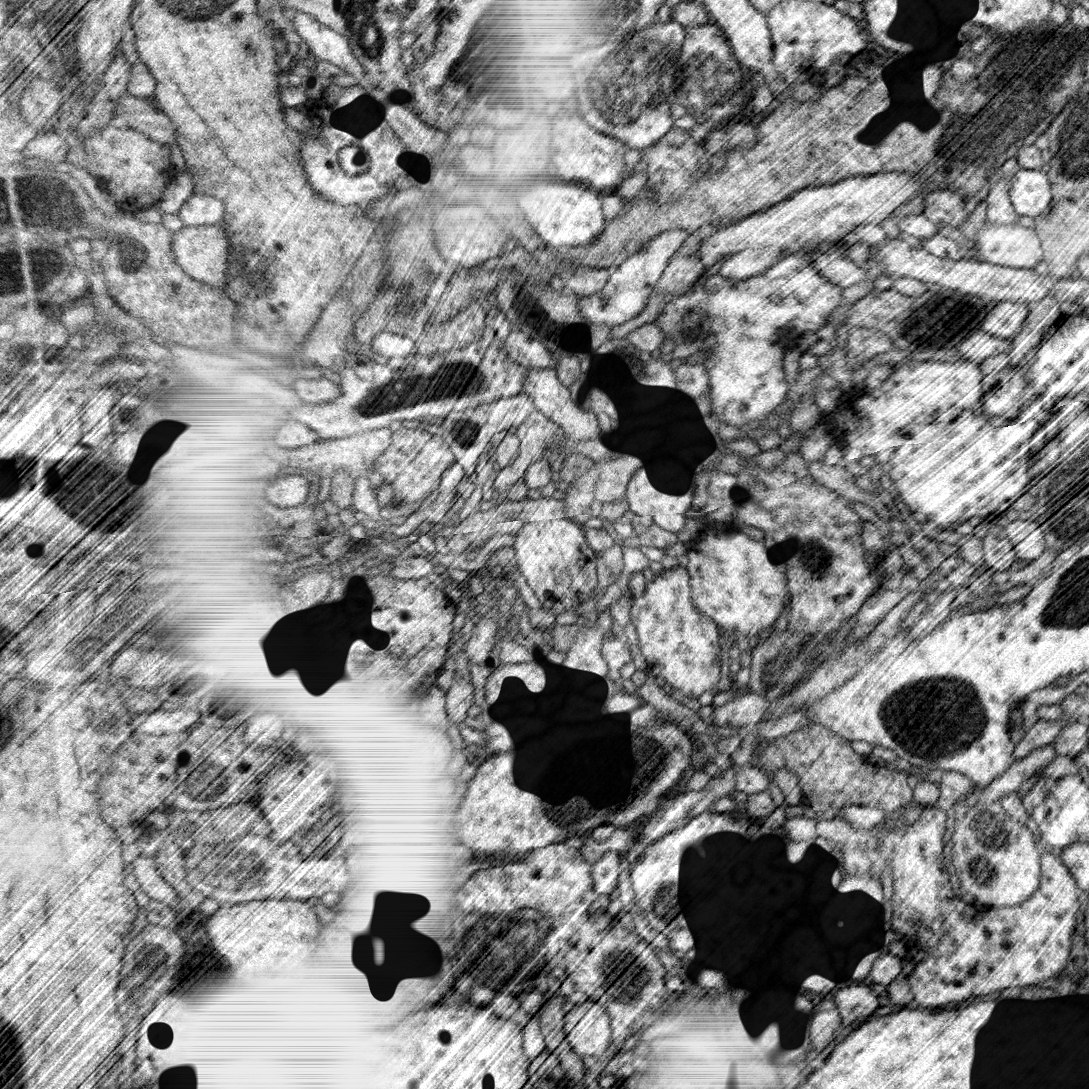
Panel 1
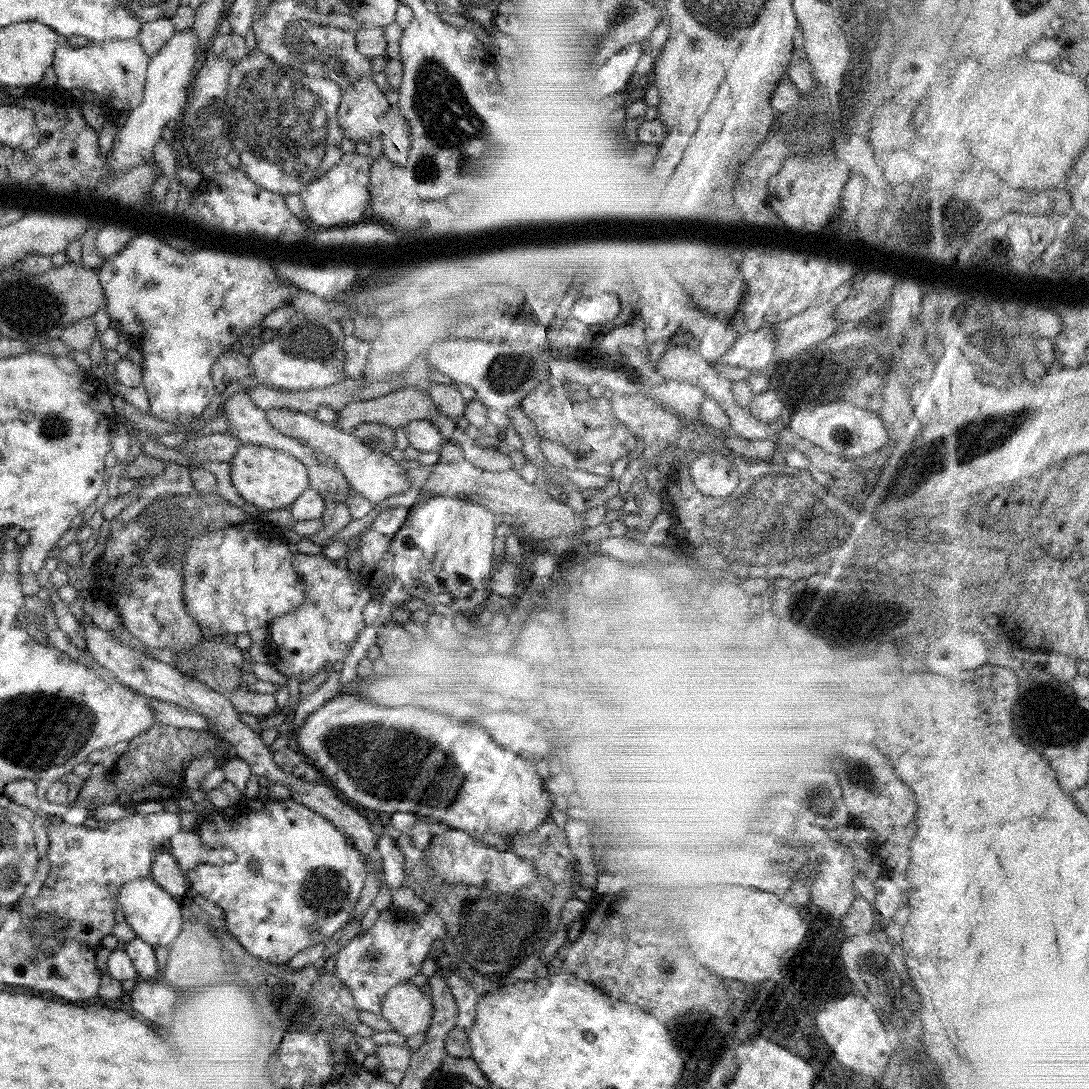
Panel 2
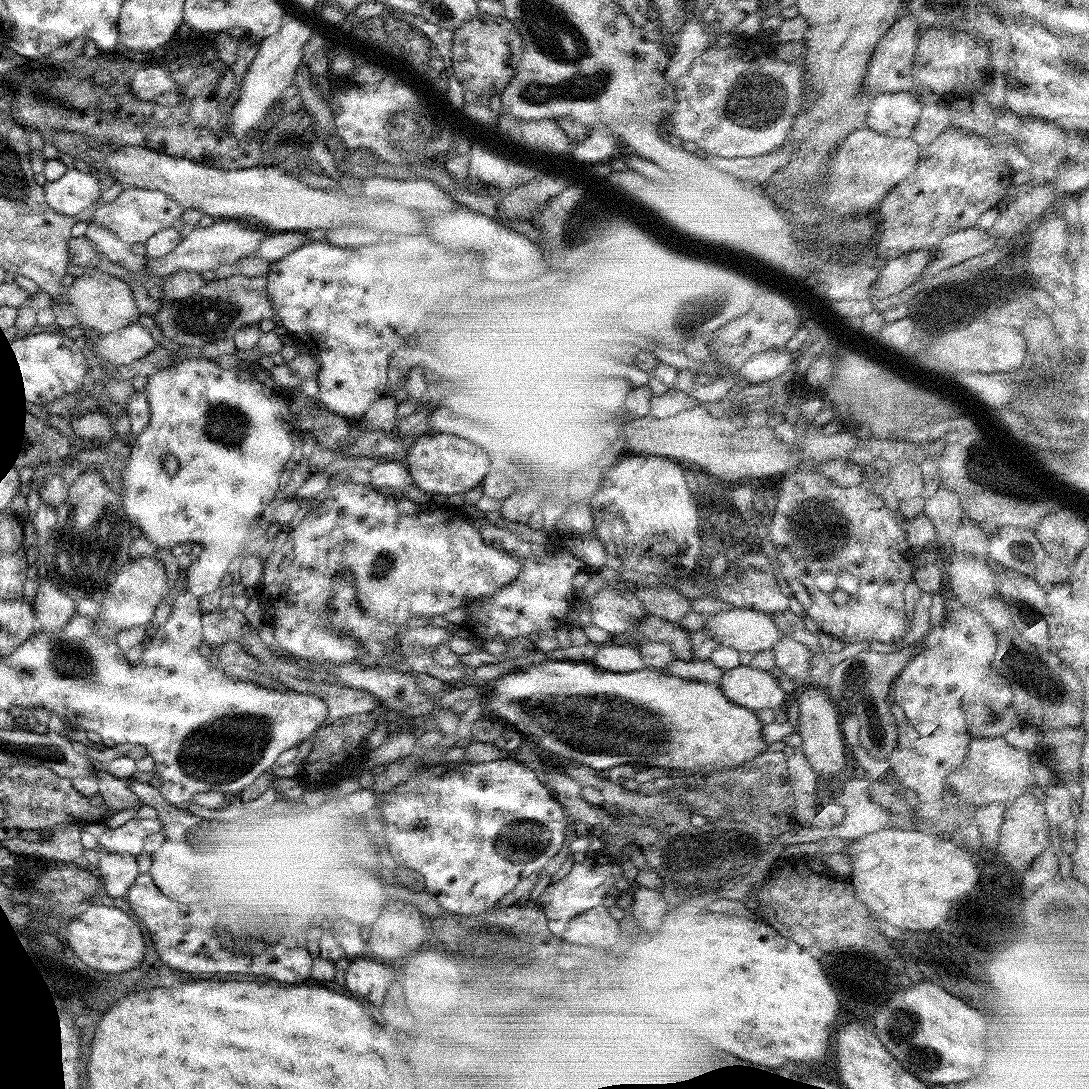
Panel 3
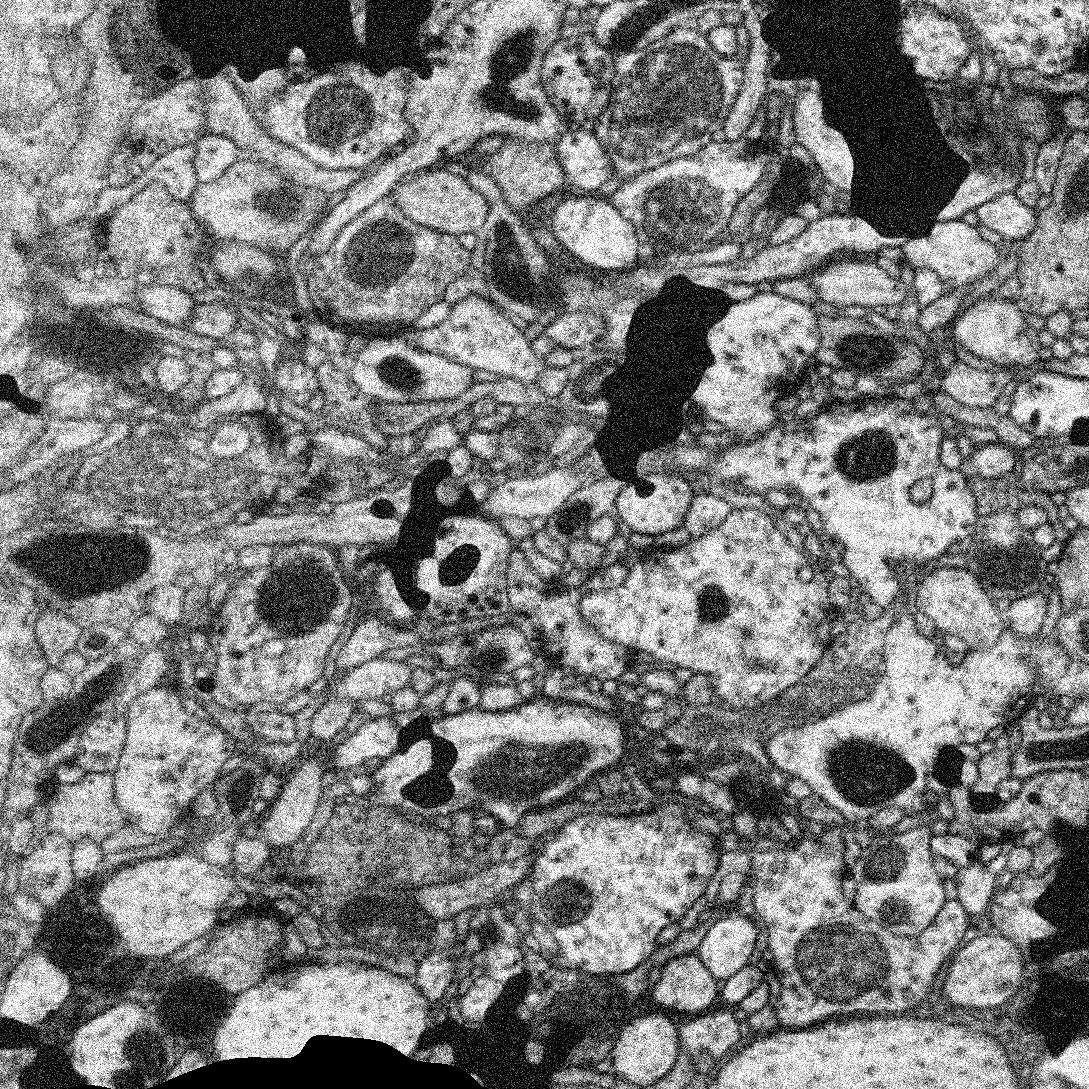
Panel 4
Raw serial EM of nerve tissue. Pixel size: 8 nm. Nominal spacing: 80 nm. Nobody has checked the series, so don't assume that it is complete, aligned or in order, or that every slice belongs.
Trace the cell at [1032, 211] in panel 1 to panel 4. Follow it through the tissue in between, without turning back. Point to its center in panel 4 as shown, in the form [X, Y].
[1005, 215]

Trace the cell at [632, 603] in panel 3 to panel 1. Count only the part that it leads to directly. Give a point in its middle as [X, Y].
[617, 652]

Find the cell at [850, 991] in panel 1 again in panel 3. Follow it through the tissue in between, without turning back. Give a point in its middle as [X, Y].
[364, 978]

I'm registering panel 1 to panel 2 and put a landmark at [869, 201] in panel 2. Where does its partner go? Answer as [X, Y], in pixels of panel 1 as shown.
[75, 178]

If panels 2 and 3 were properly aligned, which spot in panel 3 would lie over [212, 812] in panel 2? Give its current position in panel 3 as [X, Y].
[406, 784]

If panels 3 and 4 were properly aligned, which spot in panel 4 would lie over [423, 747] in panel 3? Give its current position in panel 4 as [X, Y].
[667, 794]

